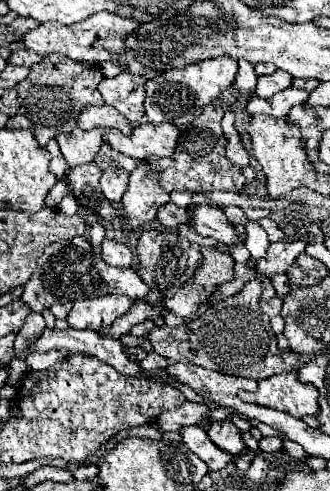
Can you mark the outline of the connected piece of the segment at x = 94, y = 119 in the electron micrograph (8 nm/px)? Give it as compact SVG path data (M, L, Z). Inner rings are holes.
M100 105L100 107L86 107L80 117L78 117L78 127L80 129L94 129L94 127L116 127L122 133L130 135L132 133L132 125L128 119L124 119L114 107L110 105Z

